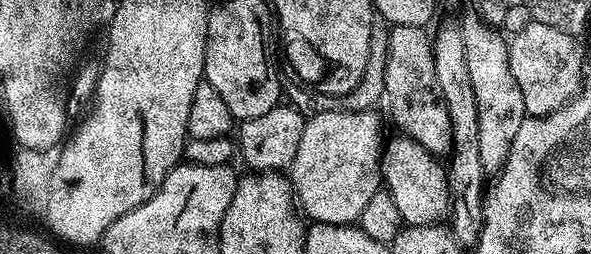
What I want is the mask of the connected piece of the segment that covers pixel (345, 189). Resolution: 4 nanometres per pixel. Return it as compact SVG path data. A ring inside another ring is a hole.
M323 108L318 114L308 115L299 149L287 174L306 219L336 226L356 223L363 208L367 208L367 200L371 200L371 196L383 186L380 116L373 110L340 108Z

